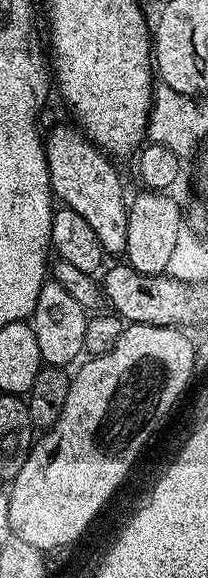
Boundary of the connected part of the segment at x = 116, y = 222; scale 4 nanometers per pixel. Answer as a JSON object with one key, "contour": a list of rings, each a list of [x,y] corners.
{"contour":[[[77,126],[54,127],[44,139],[46,164],[50,167],[50,189],[59,204],[71,207],[100,239],[100,245],[107,256],[121,256],[126,250],[128,225],[126,224],[127,200],[122,200],[122,179],[109,163],[107,152],[95,147]]]}

